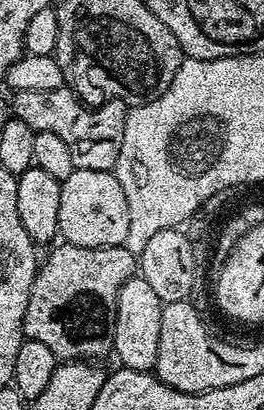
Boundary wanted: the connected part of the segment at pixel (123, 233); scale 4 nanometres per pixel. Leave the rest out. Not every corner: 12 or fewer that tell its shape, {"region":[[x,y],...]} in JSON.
{"region":[[111,171],[59,184],[62,242],[122,247],[129,201]]}

